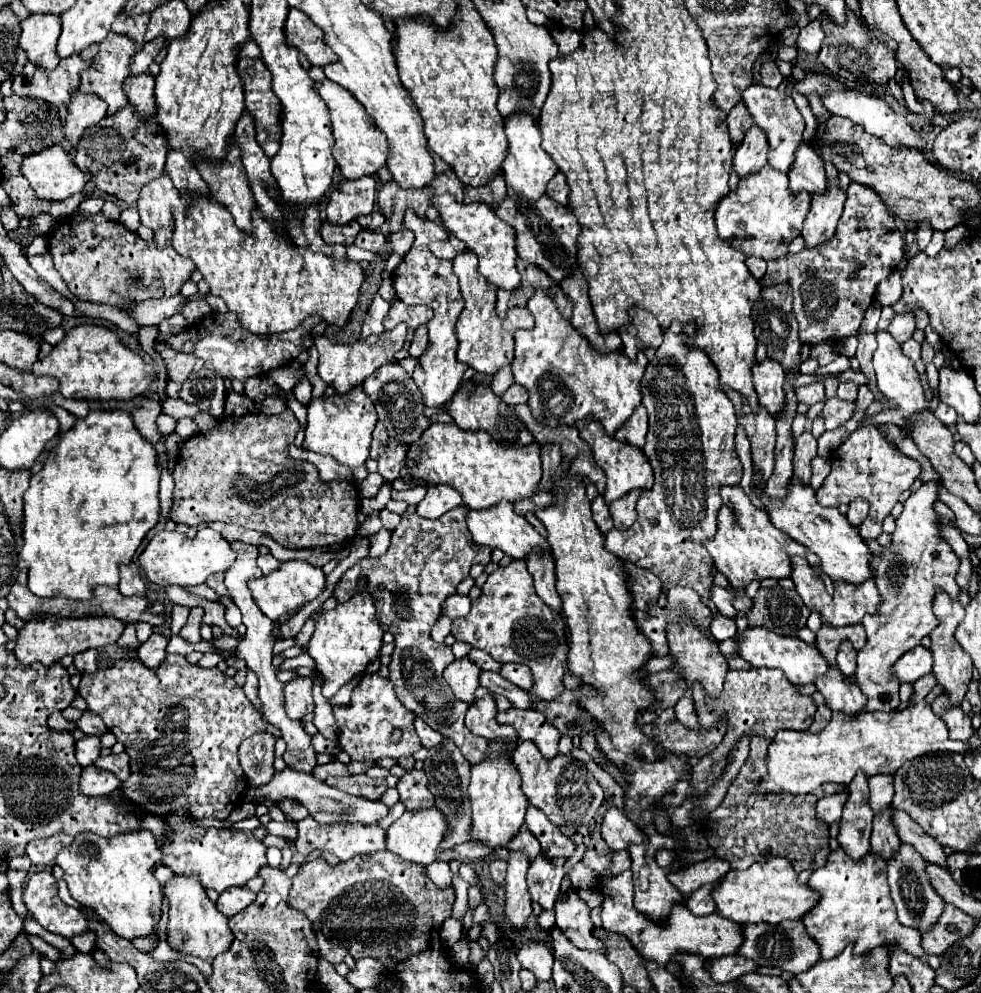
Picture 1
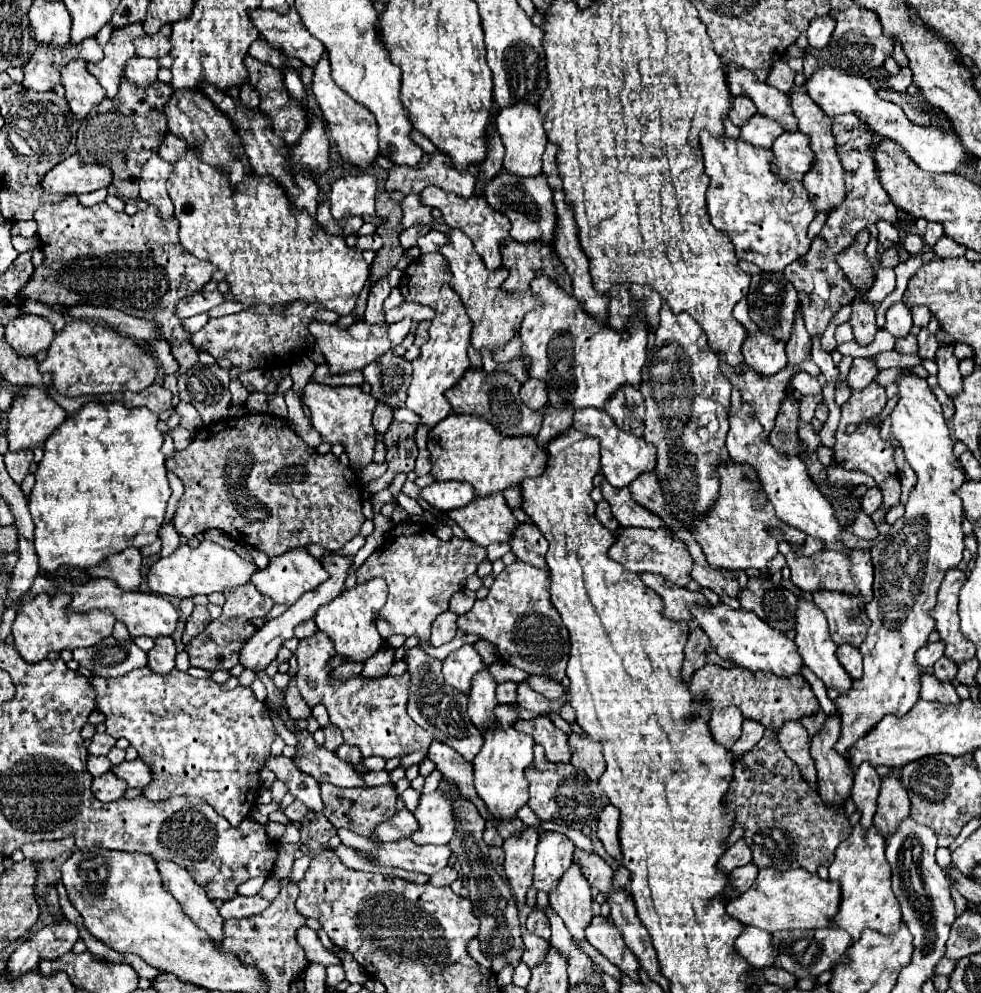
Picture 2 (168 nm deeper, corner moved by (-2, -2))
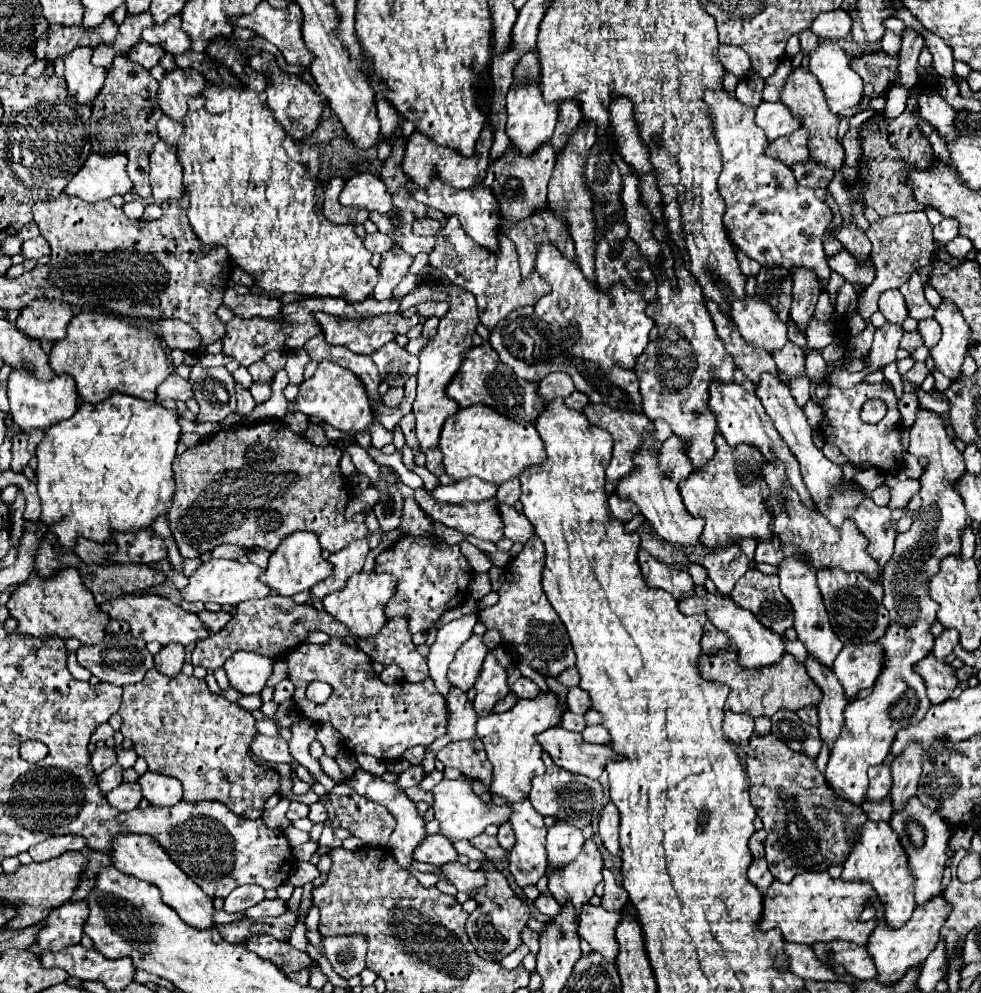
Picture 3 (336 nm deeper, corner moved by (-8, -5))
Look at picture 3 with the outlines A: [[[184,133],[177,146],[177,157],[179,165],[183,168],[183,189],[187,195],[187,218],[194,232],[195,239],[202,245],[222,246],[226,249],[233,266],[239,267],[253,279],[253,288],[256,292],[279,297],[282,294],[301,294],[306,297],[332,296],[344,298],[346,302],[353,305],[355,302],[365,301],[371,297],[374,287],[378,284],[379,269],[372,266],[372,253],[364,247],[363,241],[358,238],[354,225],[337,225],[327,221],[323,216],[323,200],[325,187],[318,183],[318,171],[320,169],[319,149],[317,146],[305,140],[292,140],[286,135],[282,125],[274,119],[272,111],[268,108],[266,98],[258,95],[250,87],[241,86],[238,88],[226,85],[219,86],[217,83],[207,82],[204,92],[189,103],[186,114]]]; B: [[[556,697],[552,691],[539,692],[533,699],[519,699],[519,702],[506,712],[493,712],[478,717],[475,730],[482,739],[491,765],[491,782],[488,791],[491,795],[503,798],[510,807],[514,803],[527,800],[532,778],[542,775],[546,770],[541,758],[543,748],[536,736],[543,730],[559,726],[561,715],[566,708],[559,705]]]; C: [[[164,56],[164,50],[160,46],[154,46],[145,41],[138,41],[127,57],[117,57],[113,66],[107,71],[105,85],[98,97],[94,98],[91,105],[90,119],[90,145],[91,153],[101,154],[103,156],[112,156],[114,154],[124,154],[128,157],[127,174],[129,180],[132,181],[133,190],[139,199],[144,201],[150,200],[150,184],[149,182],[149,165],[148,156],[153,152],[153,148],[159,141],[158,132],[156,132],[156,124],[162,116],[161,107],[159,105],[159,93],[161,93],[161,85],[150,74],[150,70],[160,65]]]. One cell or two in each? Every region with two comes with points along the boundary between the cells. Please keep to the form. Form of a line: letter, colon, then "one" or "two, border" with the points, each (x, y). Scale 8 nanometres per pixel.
A: one
B: one
C: two, border (126, 57), (137, 63), (148, 71)

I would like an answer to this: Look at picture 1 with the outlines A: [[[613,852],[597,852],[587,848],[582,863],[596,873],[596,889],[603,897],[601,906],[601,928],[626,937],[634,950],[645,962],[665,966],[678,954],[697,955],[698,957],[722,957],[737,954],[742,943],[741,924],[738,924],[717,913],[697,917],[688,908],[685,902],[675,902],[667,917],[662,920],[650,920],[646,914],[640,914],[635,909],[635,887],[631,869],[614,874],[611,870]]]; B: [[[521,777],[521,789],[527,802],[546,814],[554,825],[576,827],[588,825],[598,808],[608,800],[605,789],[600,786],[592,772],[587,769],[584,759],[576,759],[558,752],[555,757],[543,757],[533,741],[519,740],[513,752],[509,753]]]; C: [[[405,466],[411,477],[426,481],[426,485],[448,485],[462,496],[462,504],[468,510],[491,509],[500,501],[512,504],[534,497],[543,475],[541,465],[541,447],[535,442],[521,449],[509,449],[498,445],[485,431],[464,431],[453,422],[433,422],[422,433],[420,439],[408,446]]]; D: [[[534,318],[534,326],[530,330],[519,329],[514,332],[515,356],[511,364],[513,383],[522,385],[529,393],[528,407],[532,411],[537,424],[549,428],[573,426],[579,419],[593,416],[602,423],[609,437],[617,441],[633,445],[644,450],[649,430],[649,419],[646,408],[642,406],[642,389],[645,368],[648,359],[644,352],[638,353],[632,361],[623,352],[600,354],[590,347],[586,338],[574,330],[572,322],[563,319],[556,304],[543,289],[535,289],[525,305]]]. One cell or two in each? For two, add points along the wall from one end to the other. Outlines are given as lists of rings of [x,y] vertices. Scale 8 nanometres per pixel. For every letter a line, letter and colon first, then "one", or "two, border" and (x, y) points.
A: one
B: one
C: one
D: two, border (641, 405), (630, 414), (625, 423), (614, 434), (615, 436)

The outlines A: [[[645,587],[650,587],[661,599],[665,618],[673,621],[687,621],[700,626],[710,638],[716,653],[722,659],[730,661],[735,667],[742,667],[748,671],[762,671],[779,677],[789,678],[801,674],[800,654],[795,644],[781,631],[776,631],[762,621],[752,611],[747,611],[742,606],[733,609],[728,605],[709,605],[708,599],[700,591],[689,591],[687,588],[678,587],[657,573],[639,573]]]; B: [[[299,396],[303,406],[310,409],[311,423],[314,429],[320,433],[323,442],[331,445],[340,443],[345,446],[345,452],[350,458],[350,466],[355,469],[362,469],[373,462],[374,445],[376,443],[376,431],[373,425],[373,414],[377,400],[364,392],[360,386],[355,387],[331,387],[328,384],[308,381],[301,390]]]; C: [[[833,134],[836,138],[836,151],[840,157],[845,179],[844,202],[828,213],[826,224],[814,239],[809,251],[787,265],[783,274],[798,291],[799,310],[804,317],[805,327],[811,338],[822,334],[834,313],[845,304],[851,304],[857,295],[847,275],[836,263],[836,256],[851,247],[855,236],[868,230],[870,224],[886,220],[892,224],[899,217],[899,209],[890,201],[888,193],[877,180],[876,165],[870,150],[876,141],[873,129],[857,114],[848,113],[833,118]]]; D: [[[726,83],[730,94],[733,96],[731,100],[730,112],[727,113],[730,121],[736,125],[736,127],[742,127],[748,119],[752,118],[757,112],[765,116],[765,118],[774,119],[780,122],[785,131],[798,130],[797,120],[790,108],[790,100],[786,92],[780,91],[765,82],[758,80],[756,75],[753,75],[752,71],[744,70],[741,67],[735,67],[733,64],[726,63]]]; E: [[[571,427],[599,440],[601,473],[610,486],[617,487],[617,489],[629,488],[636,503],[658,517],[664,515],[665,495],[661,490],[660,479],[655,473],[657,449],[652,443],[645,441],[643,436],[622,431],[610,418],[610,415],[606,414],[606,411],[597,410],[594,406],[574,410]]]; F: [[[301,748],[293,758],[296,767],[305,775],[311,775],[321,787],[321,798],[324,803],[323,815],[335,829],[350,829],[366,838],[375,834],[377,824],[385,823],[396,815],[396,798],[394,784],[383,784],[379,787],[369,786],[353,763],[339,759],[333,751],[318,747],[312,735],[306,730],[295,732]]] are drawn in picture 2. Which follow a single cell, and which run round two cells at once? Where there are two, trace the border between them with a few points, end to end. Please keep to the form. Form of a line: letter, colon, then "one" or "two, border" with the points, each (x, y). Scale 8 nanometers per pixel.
A: two, border (707, 604), (694, 605), (690, 609), (694, 622)
B: one
C: one
D: two, border (733, 97), (743, 94), (753, 102), (757, 111)
E: two, border (654, 470), (652, 469), (640, 474), (629, 487)
F: two, border (320, 784), (326, 781), (342, 787), (369, 786)

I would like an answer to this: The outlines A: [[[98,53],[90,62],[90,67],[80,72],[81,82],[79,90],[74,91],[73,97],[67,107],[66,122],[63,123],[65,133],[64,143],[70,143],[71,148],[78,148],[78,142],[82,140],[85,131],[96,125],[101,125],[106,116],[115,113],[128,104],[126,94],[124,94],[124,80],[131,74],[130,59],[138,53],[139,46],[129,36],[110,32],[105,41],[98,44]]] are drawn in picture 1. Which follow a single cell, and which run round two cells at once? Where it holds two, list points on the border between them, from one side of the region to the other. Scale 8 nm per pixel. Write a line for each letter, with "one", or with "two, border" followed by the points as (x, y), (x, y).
A: two, border (79, 89), (84, 94), (93, 94), (101, 99), (106, 104), (107, 115)

